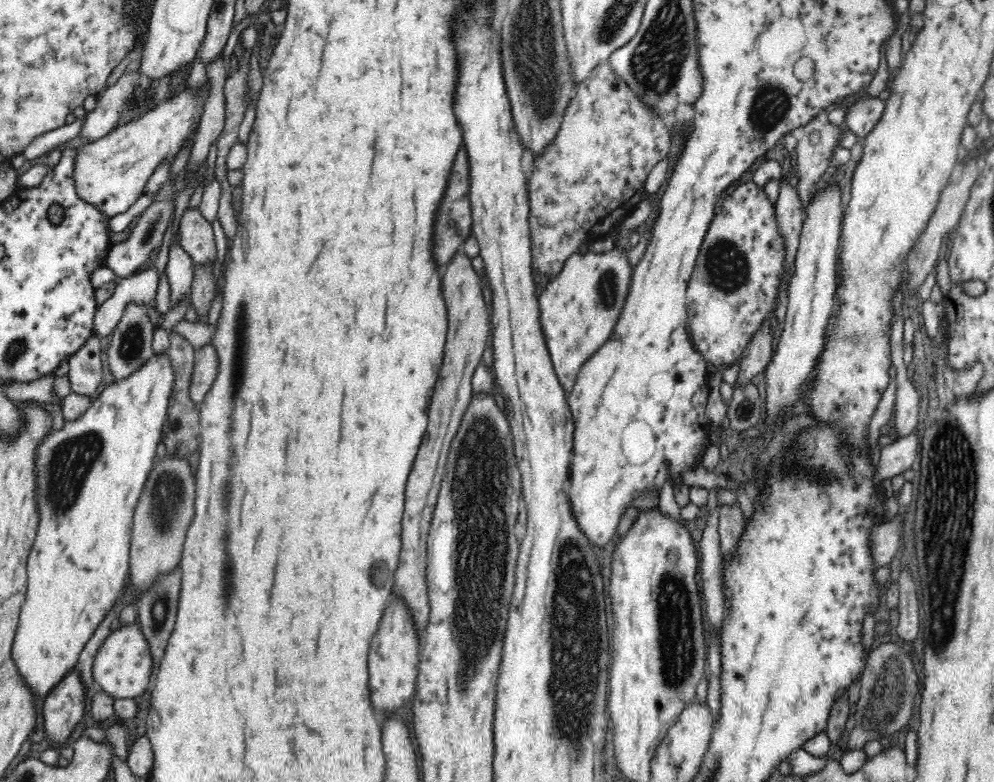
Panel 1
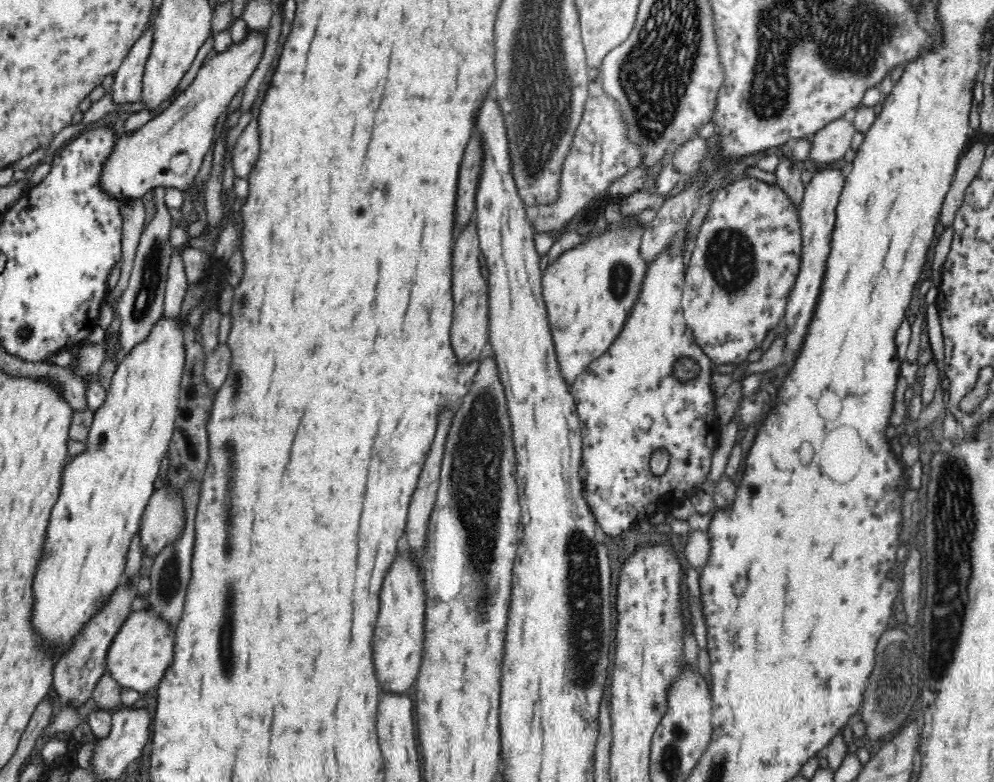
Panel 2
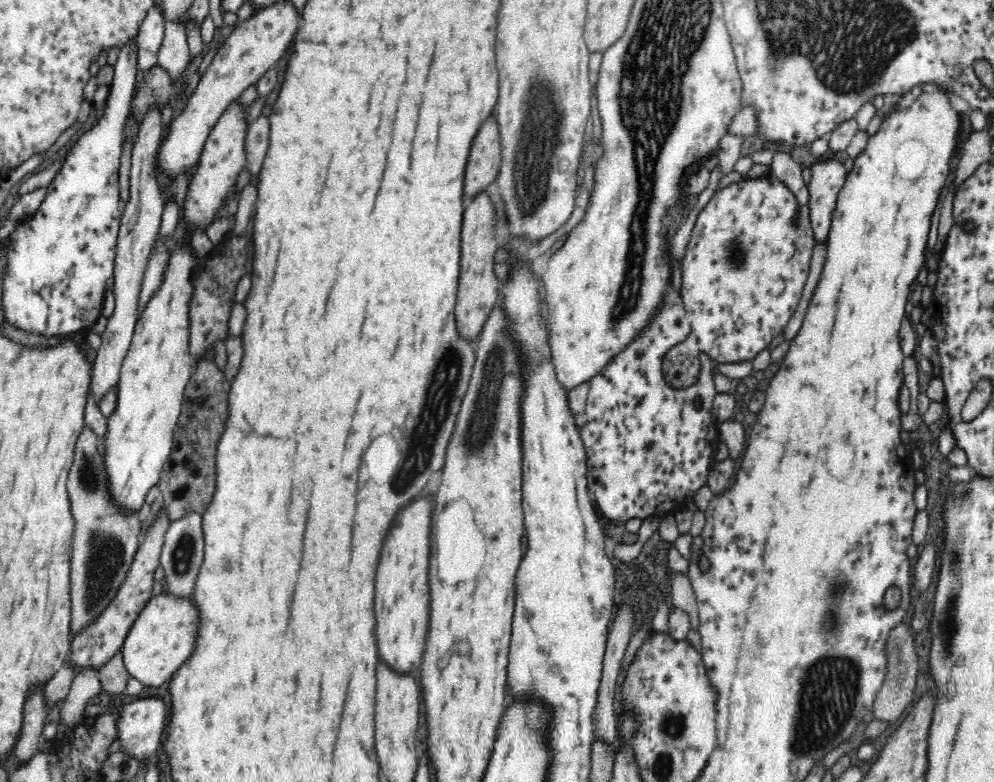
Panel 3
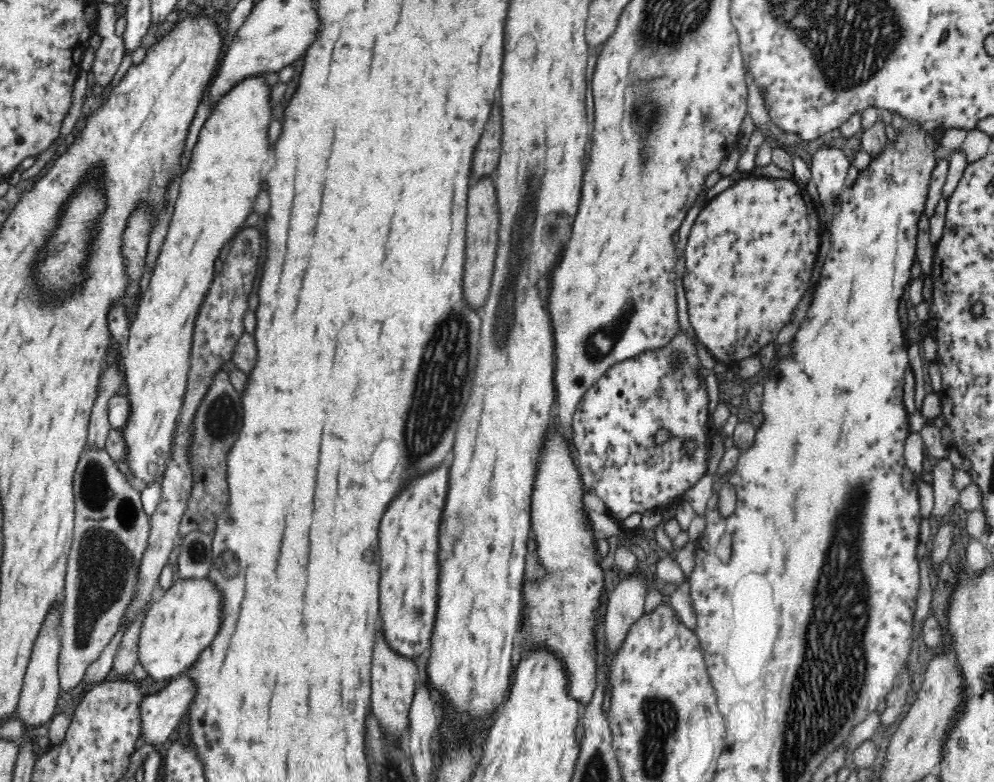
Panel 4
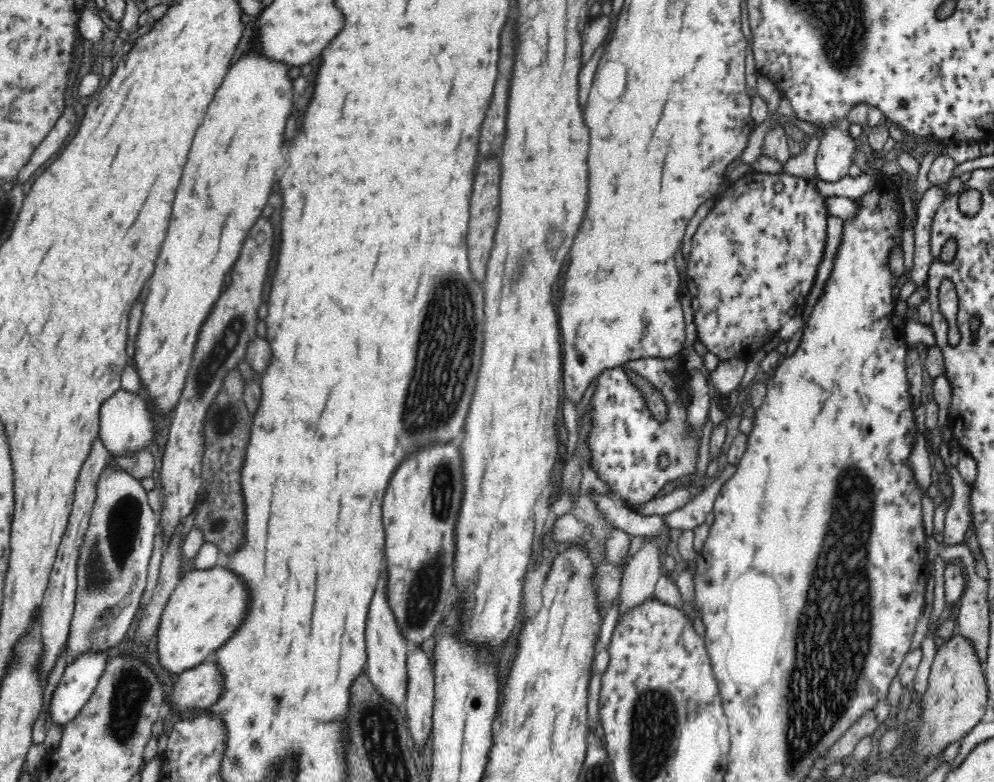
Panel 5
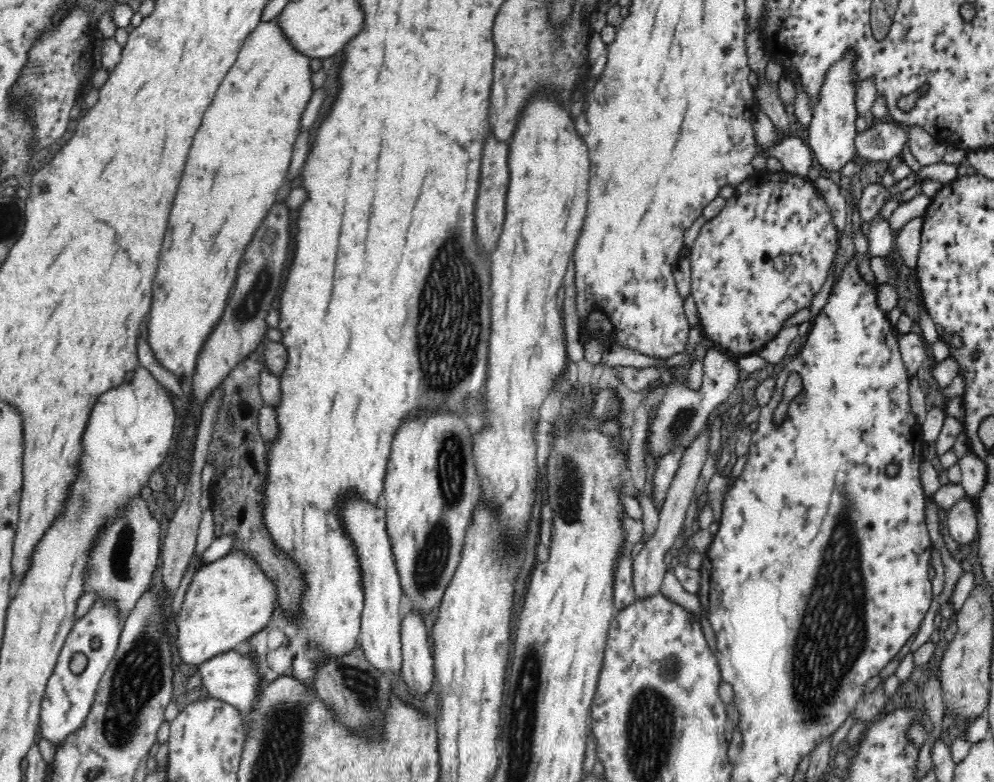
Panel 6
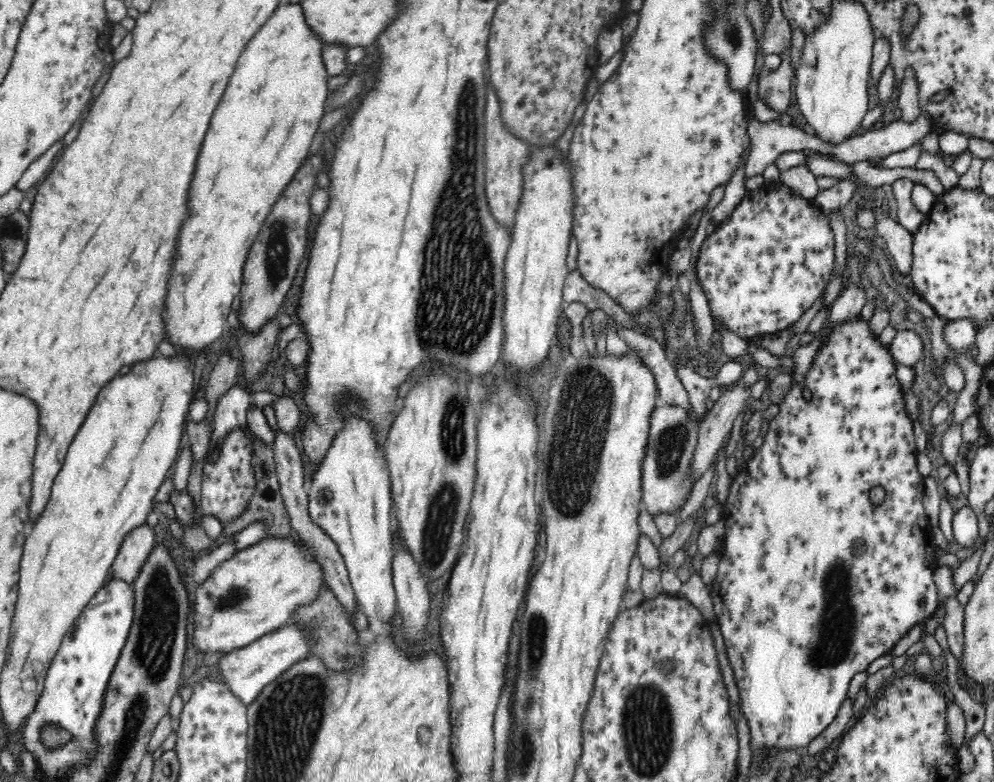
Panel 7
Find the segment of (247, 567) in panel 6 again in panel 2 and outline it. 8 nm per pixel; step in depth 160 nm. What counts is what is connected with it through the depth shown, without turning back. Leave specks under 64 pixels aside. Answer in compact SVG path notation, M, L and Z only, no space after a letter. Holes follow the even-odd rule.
M146 608L132 611L120 626L106 652L106 673L116 680L120 688L139 693L157 688L174 656L174 632L175 629L166 625L154 611L148 611Z

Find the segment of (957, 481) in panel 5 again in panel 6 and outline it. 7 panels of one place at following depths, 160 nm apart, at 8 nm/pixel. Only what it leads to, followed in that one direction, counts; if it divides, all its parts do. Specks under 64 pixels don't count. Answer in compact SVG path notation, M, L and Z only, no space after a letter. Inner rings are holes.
M966 494L946 510L946 524L949 535L958 544L968 544L978 534L978 523L974 497Z

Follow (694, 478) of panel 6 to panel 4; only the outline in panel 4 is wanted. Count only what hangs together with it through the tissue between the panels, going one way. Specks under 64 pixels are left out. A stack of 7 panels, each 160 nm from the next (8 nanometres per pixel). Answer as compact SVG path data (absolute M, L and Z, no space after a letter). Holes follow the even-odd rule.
M640 574L620 582L609 596L604 616L606 654L609 660L617 655L632 625L644 615L646 590L646 576Z

